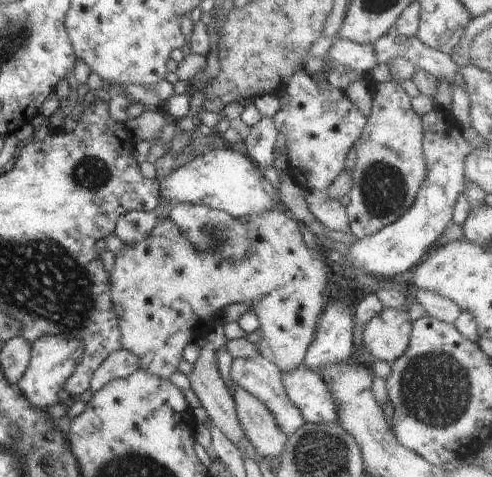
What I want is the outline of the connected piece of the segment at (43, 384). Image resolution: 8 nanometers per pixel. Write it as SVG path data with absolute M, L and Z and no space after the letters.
M46 334L31 342L31 356L28 368L18 382L18 390L32 406L50 408L60 403L58 392L64 388L66 381L74 374L78 362L82 362L84 346L78 338L70 338L64 334Z

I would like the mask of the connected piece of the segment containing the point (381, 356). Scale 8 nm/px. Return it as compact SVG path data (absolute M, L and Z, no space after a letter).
M384 307L364 326L360 347L366 348L376 360L391 364L406 352L412 325L407 308Z

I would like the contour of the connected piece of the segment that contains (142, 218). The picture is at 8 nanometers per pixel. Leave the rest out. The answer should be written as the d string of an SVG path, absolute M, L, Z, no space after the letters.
M131 210L118 218L115 234L123 244L136 244L152 232L155 223L154 211Z

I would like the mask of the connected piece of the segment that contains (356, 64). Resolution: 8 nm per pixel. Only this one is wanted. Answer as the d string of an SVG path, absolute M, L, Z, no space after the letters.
M345 38L337 39L326 54L328 61L336 62L344 68L348 66L348 70L359 74L368 74L378 64L372 44L362 46Z

